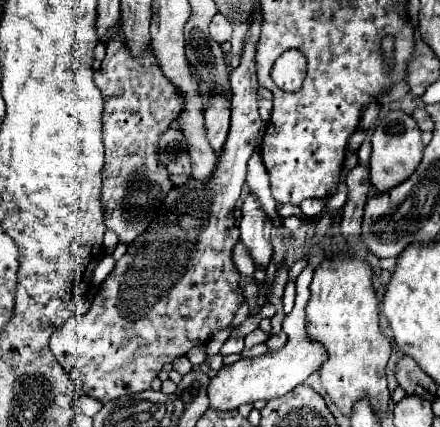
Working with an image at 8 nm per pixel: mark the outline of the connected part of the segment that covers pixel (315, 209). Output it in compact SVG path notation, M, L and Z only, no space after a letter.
M306 199L306 201L300 203L300 211L302 211L302 215L304 215L306 219L318 217L318 215L322 213L322 209L324 209L322 199Z

